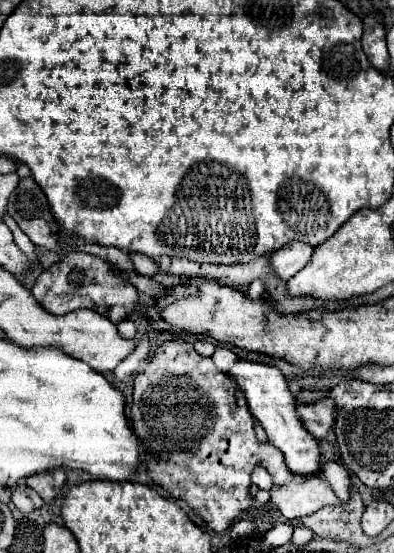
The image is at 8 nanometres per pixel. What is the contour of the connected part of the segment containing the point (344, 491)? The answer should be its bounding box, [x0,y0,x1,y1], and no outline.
[314,462,352,502]

